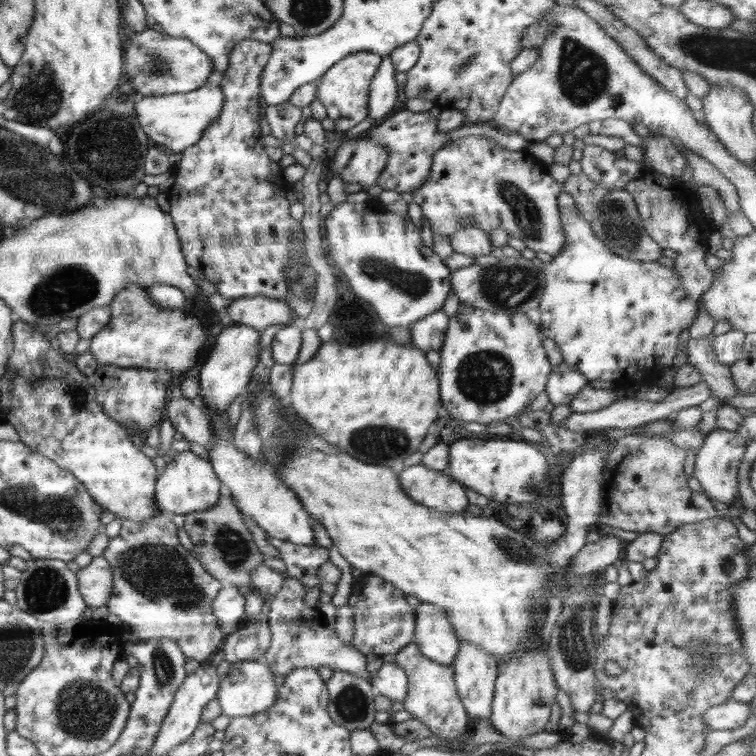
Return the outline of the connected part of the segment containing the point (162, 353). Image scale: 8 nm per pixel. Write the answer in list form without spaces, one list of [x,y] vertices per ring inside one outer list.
[[[129,285],[110,304],[111,319],[101,335],[90,339],[90,352],[99,365],[140,367],[170,371],[180,377],[188,372],[203,351],[208,329],[194,314],[185,310],[166,310],[147,298],[145,289]]]

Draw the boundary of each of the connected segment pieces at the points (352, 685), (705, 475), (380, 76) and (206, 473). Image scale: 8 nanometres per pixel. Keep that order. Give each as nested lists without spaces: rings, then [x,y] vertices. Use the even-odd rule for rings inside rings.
[[[336,671],[326,685],[332,721],[349,731],[367,729],[374,722],[376,694],[369,678]]]
[[[716,428],[707,434],[707,439],[695,456],[693,476],[708,498],[729,506],[738,497],[738,468],[748,443],[734,431]]]
[[[384,55],[378,67],[378,72],[372,77],[368,104],[368,117],[373,119],[372,124],[385,114],[391,112],[396,104],[400,86],[396,81],[396,72],[390,55]]]
[[[192,451],[177,452],[176,457],[166,465],[164,473],[158,477],[154,498],[160,512],[187,515],[192,511],[214,507],[220,497],[221,483],[210,461],[198,457]]]

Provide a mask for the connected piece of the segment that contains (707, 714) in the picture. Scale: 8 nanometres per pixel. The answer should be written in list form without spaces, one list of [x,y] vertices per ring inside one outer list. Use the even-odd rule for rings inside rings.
[[[728,701],[708,708],[702,715],[704,724],[711,730],[734,730],[746,724],[750,706],[746,703]]]

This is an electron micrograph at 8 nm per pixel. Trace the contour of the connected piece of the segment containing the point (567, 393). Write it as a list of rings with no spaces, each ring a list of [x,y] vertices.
[[[562,360],[556,369],[551,369],[545,391],[552,404],[568,405],[589,382],[584,374],[570,369],[567,362]]]

